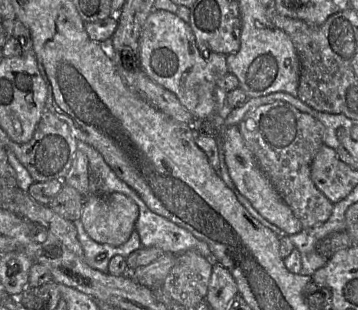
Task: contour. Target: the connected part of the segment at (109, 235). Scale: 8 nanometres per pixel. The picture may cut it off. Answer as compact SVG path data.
M122 193L88 195L84 198L81 222L94 241L119 247L135 230L138 214L137 205Z

